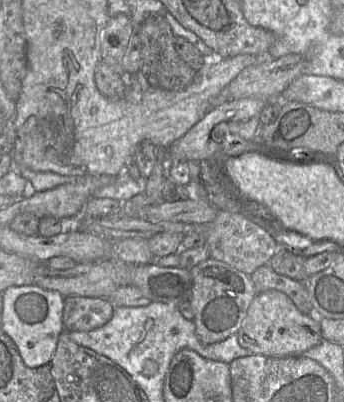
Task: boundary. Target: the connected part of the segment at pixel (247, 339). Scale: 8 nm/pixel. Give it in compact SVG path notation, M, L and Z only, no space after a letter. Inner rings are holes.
M278 290L256 294L237 336L239 345L250 350L253 355L273 358L299 356L323 340L320 323L312 316L302 314L293 301Z

